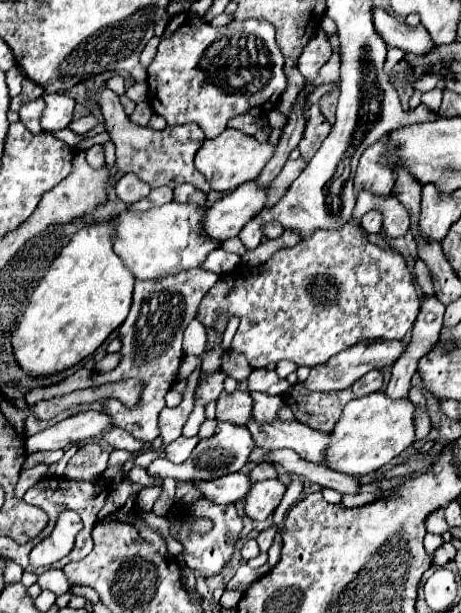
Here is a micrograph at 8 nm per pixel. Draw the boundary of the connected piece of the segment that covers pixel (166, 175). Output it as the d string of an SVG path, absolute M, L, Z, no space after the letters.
M100 87L94 93L94 97L96 103L100 105L104 125L112 137L112 143L116 145L116 167L122 173L136 173L150 187L166 185L170 189L176 189L182 183L192 183L198 189L204 189L206 193L210 191L206 177L194 167L194 155L204 143L204 133L198 125L180 125L180 127L166 127L164 131L154 131L150 127L130 123L118 101L118 95L112 89Z

